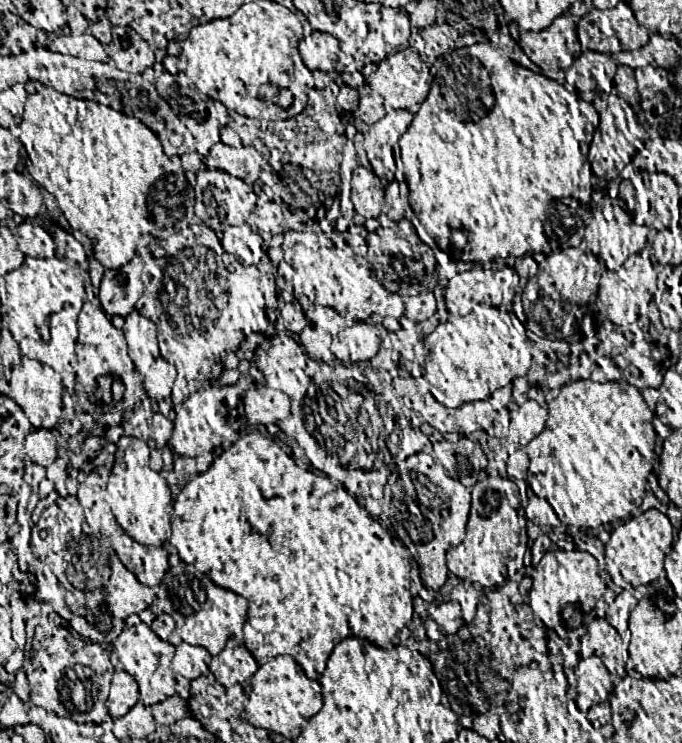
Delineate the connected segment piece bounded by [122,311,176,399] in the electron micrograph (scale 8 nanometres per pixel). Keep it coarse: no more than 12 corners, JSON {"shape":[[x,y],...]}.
{"shape":[[132,311],[122,335],[144,397],[170,398],[176,369],[156,323]]}

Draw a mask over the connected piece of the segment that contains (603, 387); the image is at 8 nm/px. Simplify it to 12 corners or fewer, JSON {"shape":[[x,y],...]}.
{"shape":[[572,381],[526,447],[562,525],[642,505],[654,413],[632,385]]}

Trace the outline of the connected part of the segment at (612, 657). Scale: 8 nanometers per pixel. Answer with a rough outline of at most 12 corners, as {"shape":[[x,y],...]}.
{"shape":[[594,619],[580,641],[611,675],[626,671],[632,633]]}

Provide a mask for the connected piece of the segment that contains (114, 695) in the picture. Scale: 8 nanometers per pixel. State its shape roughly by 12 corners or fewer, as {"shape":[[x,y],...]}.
{"shape":[[124,671],[114,673],[106,703],[112,719],[138,703],[138,685]]}

